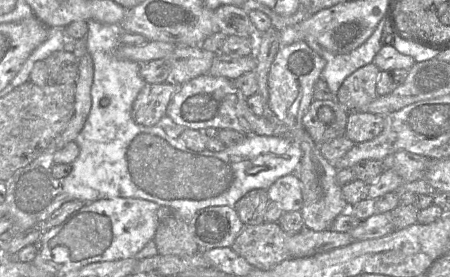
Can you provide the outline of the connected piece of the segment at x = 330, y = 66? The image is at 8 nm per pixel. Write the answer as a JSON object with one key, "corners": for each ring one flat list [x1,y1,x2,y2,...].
{"corners":[[383,18,363,44,344,54,328,51,319,45,315,39,305,39,305,42,326,61,321,77,328,84,331,92,335,95,335,99,341,84,350,74,373,62,375,55,382,46,384,27,385,19]]}

